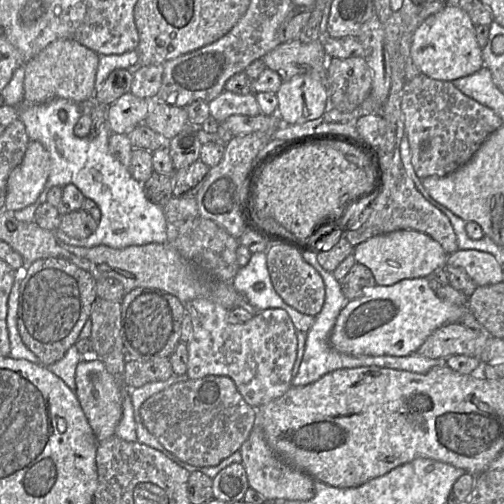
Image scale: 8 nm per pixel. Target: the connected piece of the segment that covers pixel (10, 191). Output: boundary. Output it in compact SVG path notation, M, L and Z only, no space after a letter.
M30 141L21 163L11 172L7 182L5 209L19 211L37 201L50 174L48 151L38 141Z

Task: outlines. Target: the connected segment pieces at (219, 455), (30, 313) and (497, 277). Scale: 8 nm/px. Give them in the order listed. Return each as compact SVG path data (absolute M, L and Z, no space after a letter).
M226 376L188 379L149 397L140 407L143 425L171 453L197 467L213 467L239 451L256 426L257 410L248 405Z
M42 258L34 261L33 263L26 265L27 273L20 284L20 297L19 297L19 306L18 306L18 330L21 336L21 339L25 346L38 358L39 364L43 366L51 366L58 361L60 361L67 351L76 344L79 340L80 332L85 325L85 323L90 319L92 304L97 299L96 286L97 280L86 270L78 267L74 263L63 259L63 258Z
M458 250L450 254L446 266L463 269L477 286L486 286L503 281L502 264L486 252Z

